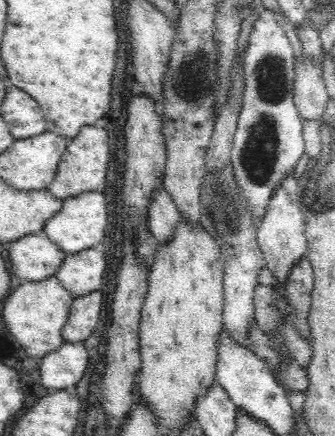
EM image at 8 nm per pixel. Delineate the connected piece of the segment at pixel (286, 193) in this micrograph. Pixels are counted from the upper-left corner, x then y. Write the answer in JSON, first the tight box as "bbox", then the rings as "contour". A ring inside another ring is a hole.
{"bbox":[257,170,308,284],"contour":[[[294,170],[288,172],[287,176],[283,177],[274,188],[257,230],[257,243],[262,251],[263,258],[266,259],[267,268],[271,271],[273,284],[285,282],[294,262],[297,262],[298,258],[308,252],[306,249],[305,220],[297,191],[299,181],[294,174]]]}

